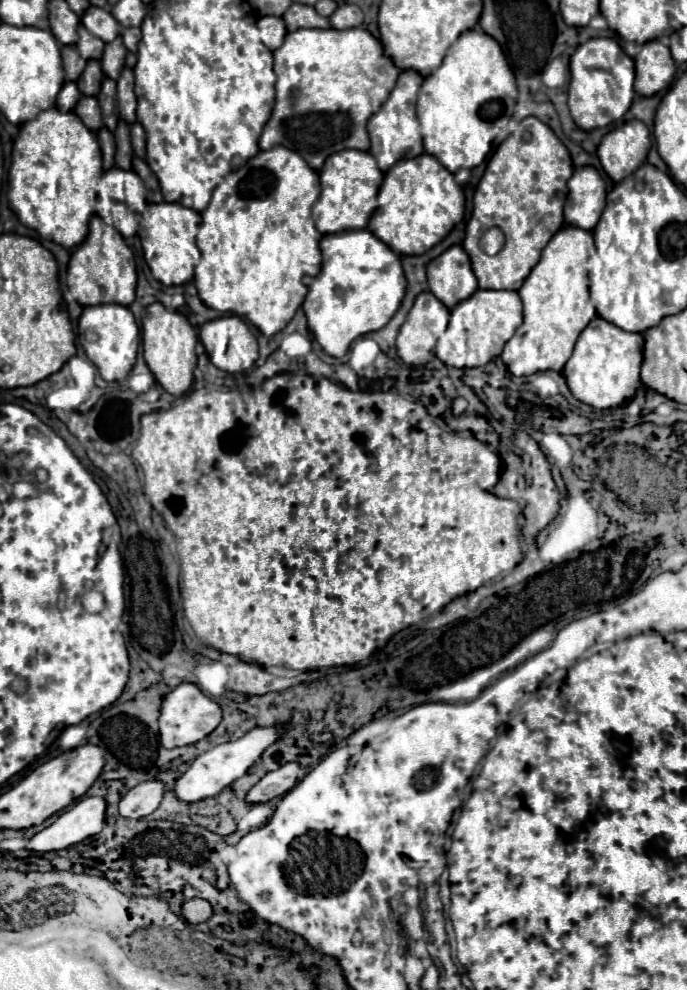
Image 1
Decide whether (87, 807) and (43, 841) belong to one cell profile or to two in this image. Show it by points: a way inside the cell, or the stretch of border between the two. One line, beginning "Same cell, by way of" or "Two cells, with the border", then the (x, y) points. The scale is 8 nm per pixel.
Same cell, by way of (65, 824)

